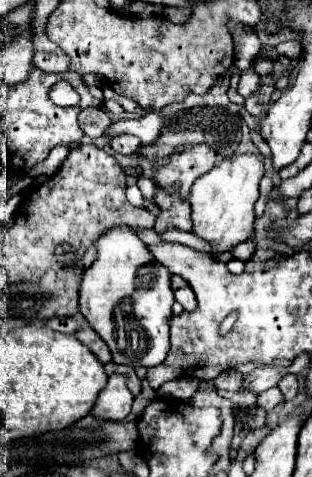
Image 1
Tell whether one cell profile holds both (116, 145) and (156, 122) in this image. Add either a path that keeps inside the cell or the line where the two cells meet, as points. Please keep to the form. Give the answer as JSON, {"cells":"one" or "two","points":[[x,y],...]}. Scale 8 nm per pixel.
{"cells":"two","points":[[113,138],[118,137],[119,135],[134,135],[141,142],[142,146]]}

